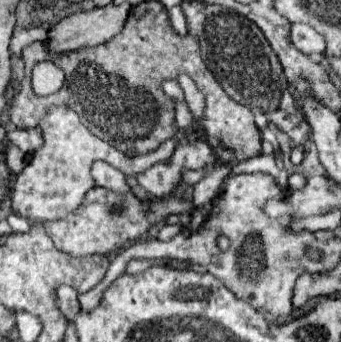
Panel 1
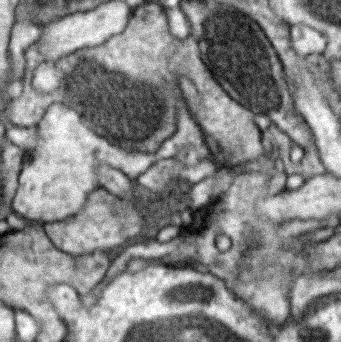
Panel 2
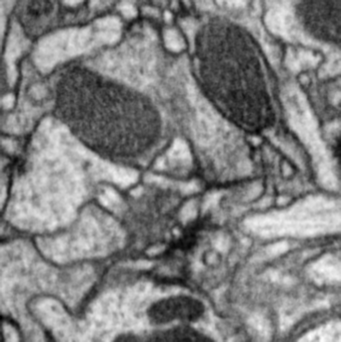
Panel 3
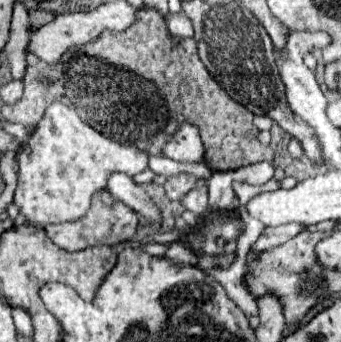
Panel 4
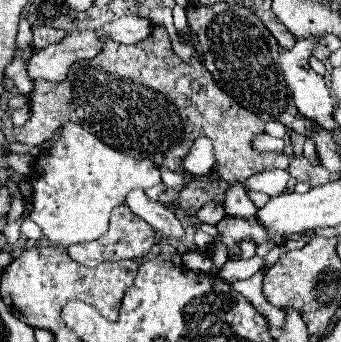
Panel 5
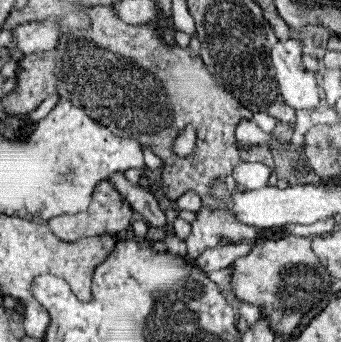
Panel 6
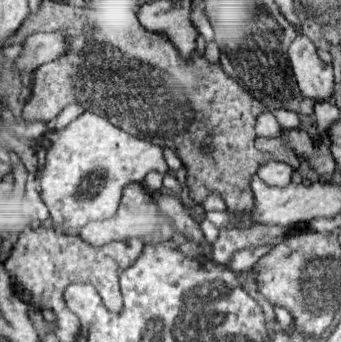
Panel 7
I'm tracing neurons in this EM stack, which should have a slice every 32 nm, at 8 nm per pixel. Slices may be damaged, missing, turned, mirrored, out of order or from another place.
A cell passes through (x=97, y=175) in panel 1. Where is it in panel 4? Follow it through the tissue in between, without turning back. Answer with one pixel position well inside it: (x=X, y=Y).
(x=119, y=185)

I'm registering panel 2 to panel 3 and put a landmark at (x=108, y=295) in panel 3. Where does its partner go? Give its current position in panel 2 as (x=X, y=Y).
(x=120, y=281)

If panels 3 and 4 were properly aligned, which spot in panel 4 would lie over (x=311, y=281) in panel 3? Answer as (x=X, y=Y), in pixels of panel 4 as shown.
(x=323, y=262)

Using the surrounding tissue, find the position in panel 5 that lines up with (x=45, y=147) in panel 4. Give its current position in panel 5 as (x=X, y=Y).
(x=59, y=167)

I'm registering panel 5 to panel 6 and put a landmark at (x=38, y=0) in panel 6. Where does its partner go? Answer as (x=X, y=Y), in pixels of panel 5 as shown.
(x=39, y=29)

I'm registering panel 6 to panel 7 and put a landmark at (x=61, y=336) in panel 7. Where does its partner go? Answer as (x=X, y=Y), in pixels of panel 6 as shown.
(x=28, y=327)

